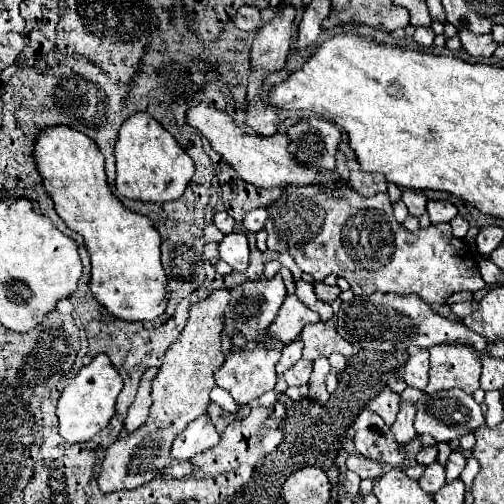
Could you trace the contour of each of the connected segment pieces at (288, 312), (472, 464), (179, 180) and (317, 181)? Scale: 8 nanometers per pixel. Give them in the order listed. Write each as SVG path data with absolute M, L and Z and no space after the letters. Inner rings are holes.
M286 295L282 307L278 309L276 319L268 327L268 335L286 345L298 339L304 325L318 323L318 321L320 317L314 311L310 311L304 303L300 303L296 295Z
M468 457L468 463L466 463L466 467L464 467L462 475L460 475L460 479L462 479L464 485L466 485L466 493L470 493L470 487L472 487L472 481L474 481L478 469L480 469L478 461L476 461L474 457Z
M134 113L132 117L122 123L118 141L114 147L116 155L116 189L120 195L138 201L152 201L152 203L168 203L176 201L188 181L194 175L194 161L190 155L176 143L176 139L152 117L146 113Z
M200 103L198 107L190 107L186 113L186 123L194 129L198 129L212 145L212 149L222 155L222 159L236 171L236 175L246 181L252 183L256 187L286 187L286 185L294 185L294 187L304 187L304 185L314 185L320 189L330 189L334 193L336 199L342 197L338 181L340 175L336 169L332 171L318 171L316 167L306 167L302 165L290 151L288 151L288 143L290 137L286 133L274 133L272 139L254 135L254 133L246 133L244 129L240 129L236 125L236 121L226 113L216 109L210 103Z

